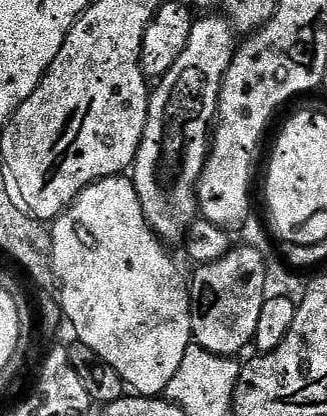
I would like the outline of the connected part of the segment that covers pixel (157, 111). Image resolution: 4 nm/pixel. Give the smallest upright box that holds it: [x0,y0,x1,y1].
[131,41,235,242]

